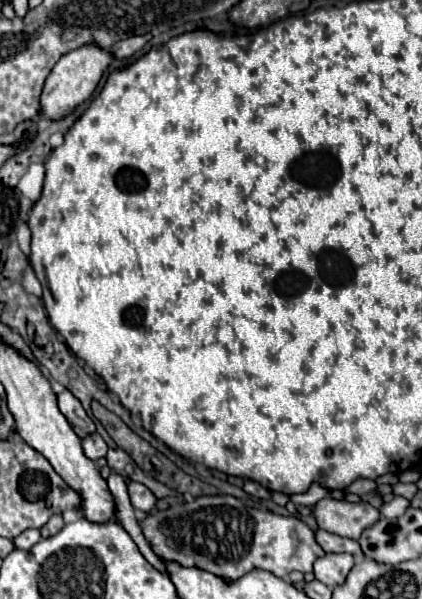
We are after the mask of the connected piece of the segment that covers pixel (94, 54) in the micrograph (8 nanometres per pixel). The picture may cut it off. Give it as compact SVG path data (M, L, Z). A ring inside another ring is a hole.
M85 45L71 53L65 53L57 61L57 65L51 69L51 73L43 85L43 93L39 97L39 117L49 119L49 121L59 121L59 119L65 119L67 115L71 115L85 99L91 97L101 75L109 67L111 59L113 59L111 53L99 49L97 45Z

